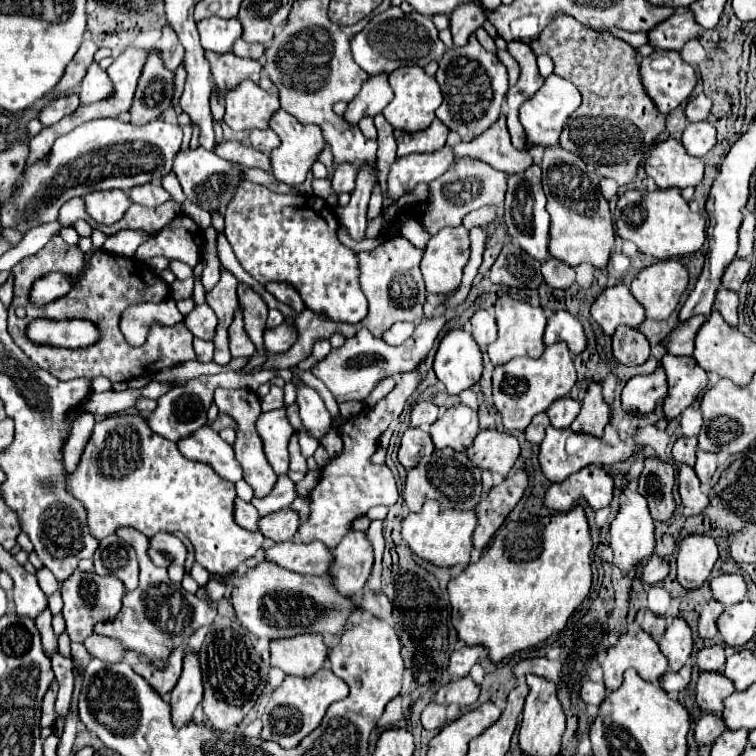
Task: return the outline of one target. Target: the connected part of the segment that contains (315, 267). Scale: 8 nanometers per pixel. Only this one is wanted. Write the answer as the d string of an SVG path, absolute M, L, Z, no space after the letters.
M243 182L237 188L235 198L229 202L225 212L225 234L239 260L239 264L249 272L259 284L287 282L297 288L305 306L313 312L325 312L335 322L357 324L367 314L367 300L359 288L357 256L353 250L343 246L337 238L337 218L331 206L319 196L303 194L275 194L261 184Z

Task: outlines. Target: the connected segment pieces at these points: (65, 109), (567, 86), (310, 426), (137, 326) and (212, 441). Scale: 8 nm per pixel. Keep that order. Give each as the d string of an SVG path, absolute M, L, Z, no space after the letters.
M71 94L71 96L61 96L61 98L57 98L57 100L53 100L53 102L49 102L43 110L41 110L41 114L39 114L39 120L41 120L41 124L43 126L51 126L51 124L55 124L57 120L61 120L63 116L67 116L67 114L71 114L71 112L75 112L77 110L77 106L79 106L79 96L77 94Z
M551 74L545 80L543 88L533 98L529 98L519 110L519 120L527 132L529 144L559 148L559 132L563 132L563 124L567 122L571 112L579 108L579 104L581 104L581 94L575 88L575 84L565 78L559 78L557 74Z
M303 386L297 390L297 404L301 408L303 428L307 430L309 436L321 440L331 430L331 416L321 396L313 388Z
M169 296L161 302L141 302L129 306L121 316L121 332L131 346L141 346L153 324L173 326L183 320L183 314L177 310L175 300Z
M209 426L199 428L199 432L191 434L189 438L179 440L177 446L185 458L213 466L213 470L221 478L229 482L241 480L239 470L235 470L235 456L233 456L231 446L227 446L213 428Z

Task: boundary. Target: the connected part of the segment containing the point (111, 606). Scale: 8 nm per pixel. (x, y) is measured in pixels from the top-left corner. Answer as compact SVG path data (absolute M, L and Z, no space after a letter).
M75 570L63 584L61 584L61 594L63 594L63 618L67 622L67 634L73 642L83 642L87 636L93 634L93 626L97 622L107 622L113 620L119 610L121 610L121 600L127 594L123 588L123 582L115 576L99 576L97 572L81 572Z

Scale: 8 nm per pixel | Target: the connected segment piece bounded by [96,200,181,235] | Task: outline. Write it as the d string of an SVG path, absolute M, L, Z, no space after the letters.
M169 200L159 208L145 208L139 204L131 204L131 208L125 212L125 216L119 222L110 226L96 226L96 228L107 235L117 234L123 228L141 228L141 230L157 232L165 224L169 224L177 216L177 212L181 212L181 206L173 200Z

